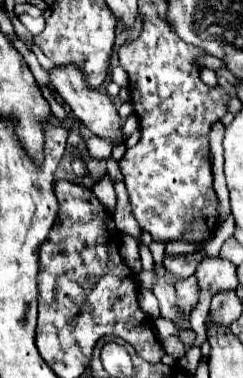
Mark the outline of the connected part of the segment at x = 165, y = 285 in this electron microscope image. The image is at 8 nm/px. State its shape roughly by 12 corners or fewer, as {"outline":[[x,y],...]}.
{"outline":[[154,265],[152,293],[160,301],[162,317],[176,321],[174,283],[178,281],[164,265]]}

